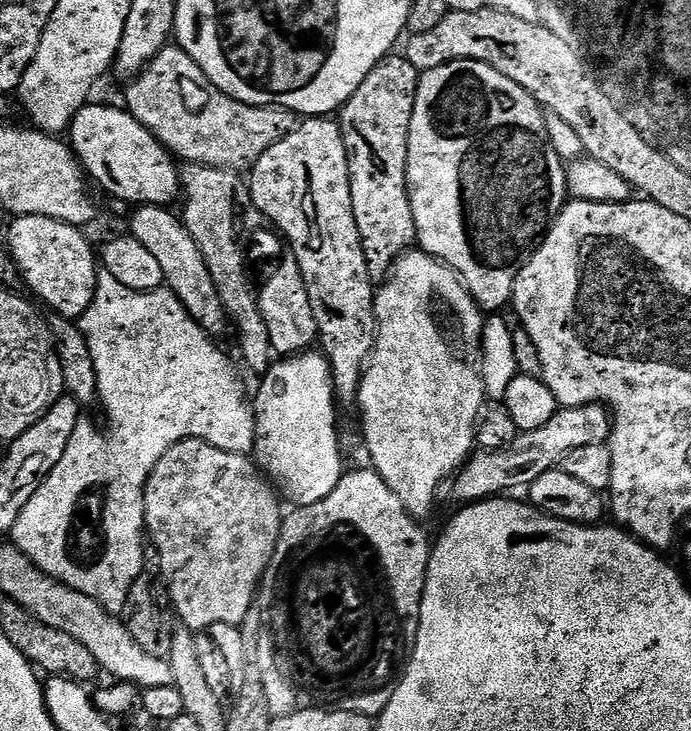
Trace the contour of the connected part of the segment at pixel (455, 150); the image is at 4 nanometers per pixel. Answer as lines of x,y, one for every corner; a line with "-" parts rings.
455,60
446,62
434,70
423,73
418,82
418,90
414,98
414,114
408,127
408,169
406,170
408,197
414,210
414,226
416,227
416,244
419,251
452,269
468,292
476,299
476,304
485,313
496,314
500,308
508,308
512,303
512,291
520,271
530,262
530,258
540,247
541,240
548,235
552,221
560,215
560,209
569,199
568,182
565,161
554,150
548,133
548,122
545,109
541,108
536,99
531,96
518,82
510,82
506,74
494,70
486,62
477,60

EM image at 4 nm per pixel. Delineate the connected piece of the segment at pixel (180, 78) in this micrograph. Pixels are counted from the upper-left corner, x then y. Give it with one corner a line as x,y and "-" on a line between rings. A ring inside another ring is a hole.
179,46
161,50
127,88
127,111
160,139
173,157
189,164
230,168
243,173
298,123
297,113
289,108
238,102
218,90
218,86
206,78
202,66

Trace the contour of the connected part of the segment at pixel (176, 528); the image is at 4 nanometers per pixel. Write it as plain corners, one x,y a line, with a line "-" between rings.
183,440
175,444
154,466
146,483
144,483
144,527
147,539
156,547
156,556
160,559
160,572
170,597
170,603
183,627
191,628
197,634
207,633
210,626
215,624
243,625
244,620
254,608
256,590
264,578
264,572
268,569
270,558
278,546
278,534
280,533
281,497
275,487
266,479
263,471
245,453
227,452
213,444
207,444
204,440

